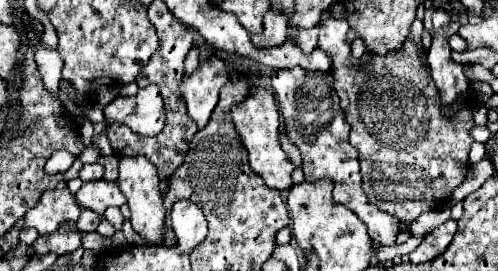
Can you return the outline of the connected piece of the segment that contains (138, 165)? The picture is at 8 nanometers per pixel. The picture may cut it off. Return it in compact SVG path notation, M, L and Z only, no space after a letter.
M120 157L120 177L118 177L118 187L128 199L130 207L130 223L132 229L146 239L148 245L162 245L164 243L164 215L166 209L162 205L162 193L160 193L160 179L156 173L156 167L146 161L146 157Z

